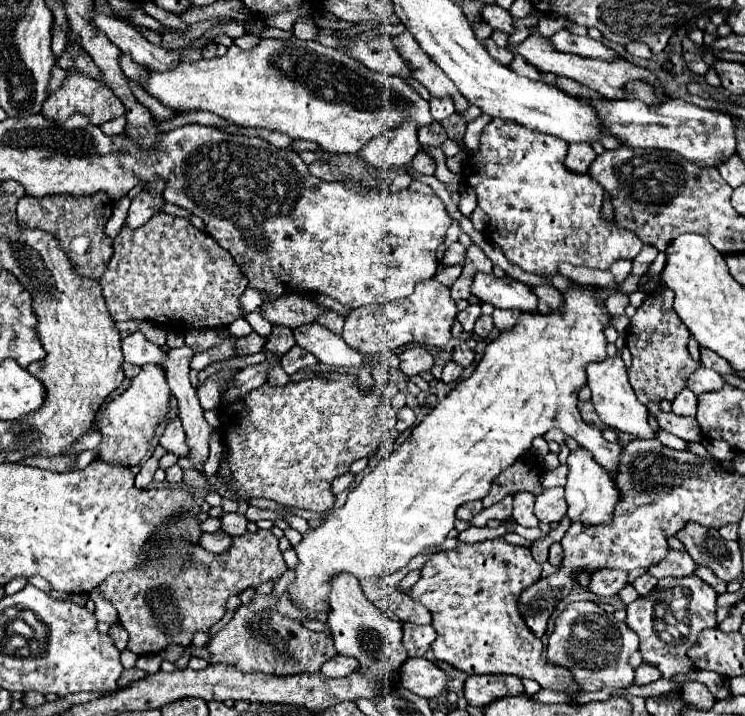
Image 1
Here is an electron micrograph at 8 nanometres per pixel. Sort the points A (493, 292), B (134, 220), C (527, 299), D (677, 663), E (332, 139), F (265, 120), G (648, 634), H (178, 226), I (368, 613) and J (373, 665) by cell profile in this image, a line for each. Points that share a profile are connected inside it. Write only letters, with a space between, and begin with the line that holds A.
A C
B
D G
E F
H
I J

